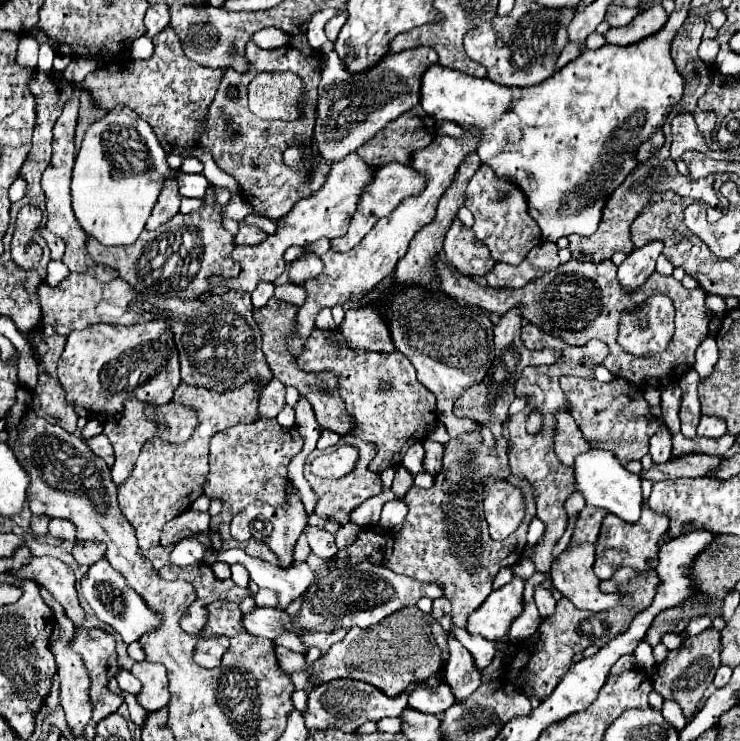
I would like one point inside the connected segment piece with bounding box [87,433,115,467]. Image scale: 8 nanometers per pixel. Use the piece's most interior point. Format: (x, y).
(100, 445)

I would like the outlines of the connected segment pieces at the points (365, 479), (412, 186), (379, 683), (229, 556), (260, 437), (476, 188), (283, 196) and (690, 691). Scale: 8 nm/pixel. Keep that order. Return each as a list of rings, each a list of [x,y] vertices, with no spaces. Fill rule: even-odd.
[[[345,435],[341,437],[336,448],[345,444],[351,445],[351,447],[357,447],[357,451],[359,451],[359,459],[357,459],[355,469],[353,469],[349,475],[345,475],[345,477],[339,477],[339,479],[323,479],[323,477],[315,477],[315,475],[311,473],[311,461],[319,456],[318,449],[315,449],[315,451],[307,457],[307,463],[305,463],[305,479],[309,481],[313,493],[317,495],[315,513],[321,515],[321,517],[335,517],[337,523],[341,523],[341,525],[349,521],[349,519],[347,519],[347,513],[349,513],[351,509],[355,509],[355,507],[357,507],[359,503],[363,503],[365,499],[369,499],[369,497],[381,493],[381,479],[379,479],[379,473],[367,471],[367,463],[373,459],[375,447],[371,447],[371,443],[363,443],[361,439]]]
[[[387,163],[387,165],[381,165],[377,169],[373,169],[373,179],[371,183],[363,189],[359,201],[357,201],[357,209],[355,209],[355,215],[351,219],[351,225],[349,225],[349,233],[341,239],[333,239],[331,241],[331,249],[333,251],[339,251],[339,253],[345,253],[349,249],[353,249],[369,231],[371,227],[385,215],[389,215],[405,197],[409,195],[417,195],[419,191],[423,191],[423,177],[419,173],[415,173],[415,169],[411,165],[401,165],[401,163]]]
[[[405,607],[395,615],[379,621],[369,629],[351,627],[343,641],[335,643],[327,657],[317,659],[311,669],[311,683],[317,685],[321,681],[333,681],[339,677],[357,679],[375,685],[377,689],[385,691],[385,695],[395,697],[403,687],[413,681],[423,681],[437,673],[443,667],[441,649],[433,639],[431,623],[417,607]]]
[[[241,549],[217,551],[217,561],[225,561],[229,565],[241,563],[251,573],[251,579],[259,587],[271,589],[277,593],[279,597],[277,607],[281,607],[281,611],[285,611],[293,603],[293,599],[297,599],[313,581],[313,571],[309,569],[307,563],[295,563],[289,569],[281,569],[275,565],[263,563],[255,557],[247,557],[247,553]]]
[[[261,419],[251,425],[233,427],[223,433],[217,433],[211,439],[205,495],[219,497],[223,501],[223,511],[211,519],[211,527],[209,527],[209,539],[213,549],[227,549],[227,547],[243,549],[241,543],[231,539],[229,523],[241,509],[245,509],[245,505],[253,501],[281,505],[285,501],[283,477],[287,475],[287,463],[295,453],[301,451],[301,447],[303,447],[303,439],[299,431],[295,427],[285,429],[275,419]]]
[[[485,163],[477,169],[477,173],[467,185],[465,207],[475,217],[475,237],[489,247],[491,257],[496,262],[519,265],[526,257],[527,251],[531,251],[535,243],[541,243],[541,231],[535,219],[529,215],[525,193],[509,179],[499,179],[499,175],[491,171],[491,167],[487,167]]]
[[[247,43],[245,57],[249,61],[249,71],[237,73],[235,69],[227,67],[221,79],[221,87],[217,89],[215,99],[207,107],[207,117],[203,119],[203,133],[199,135],[199,145],[209,149],[217,167],[223,169],[227,175],[235,177],[241,189],[241,197],[255,209],[257,215],[267,215],[269,219],[279,219],[283,213],[291,211],[291,207],[305,197],[315,195],[323,183],[327,181],[327,175],[331,167],[325,159],[317,161],[315,169],[305,167],[289,167],[283,163],[283,151],[291,147],[291,143],[309,143],[313,141],[313,125],[315,125],[315,103],[317,103],[317,83],[321,81],[321,65],[317,59],[317,65],[311,71],[311,57],[317,55],[303,55],[293,45],[283,45],[277,49],[261,49],[255,43]],[[265,69],[285,69],[301,75],[305,87],[307,87],[307,103],[303,115],[293,121],[265,121],[255,115],[251,115],[247,107],[247,85],[251,81],[251,75],[265,71]],[[229,85],[239,85],[239,99],[237,101],[225,101],[221,89],[227,89]]]
[[[705,629],[695,637],[687,637],[683,645],[675,651],[669,651],[667,659],[657,667],[657,679],[655,679],[655,691],[663,699],[675,699],[679,707],[683,709],[683,715],[687,719],[695,717],[699,711],[699,703],[703,699],[705,689],[711,685],[717,667],[721,665],[719,659],[719,631],[715,629]]]

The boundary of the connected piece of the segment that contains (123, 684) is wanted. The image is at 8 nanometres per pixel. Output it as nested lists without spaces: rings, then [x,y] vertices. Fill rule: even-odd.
[[[119,669],[119,673],[117,673],[115,679],[119,681],[119,687],[121,687],[121,689],[131,691],[133,695],[139,693],[139,681],[137,681],[137,679],[127,671],[127,669]]]

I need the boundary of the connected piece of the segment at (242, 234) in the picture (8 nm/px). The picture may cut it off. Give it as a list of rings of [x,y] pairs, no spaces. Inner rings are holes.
[[[241,221],[239,223],[239,233],[235,235],[235,243],[237,245],[255,245],[255,243],[261,243],[265,237],[267,237],[267,233],[263,233],[257,227],[249,227]]]

